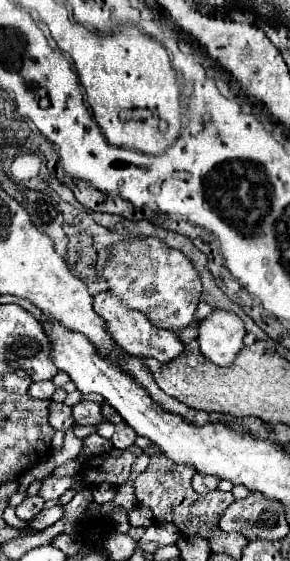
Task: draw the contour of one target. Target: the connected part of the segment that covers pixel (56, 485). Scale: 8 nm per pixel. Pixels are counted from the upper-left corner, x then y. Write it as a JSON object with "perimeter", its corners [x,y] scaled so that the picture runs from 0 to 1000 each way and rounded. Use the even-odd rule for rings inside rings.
{"perimeter":[[[166,850],[166,854],[152,854],[145,857],[145,868],[138,868],[138,875],[131,875],[131,882],[145,886],[145,889],[159,889],[159,893],[172,893],[172,889],[200,889],[221,875],[234,875],[241,868],[255,865],[255,854],[248,850]]]}

